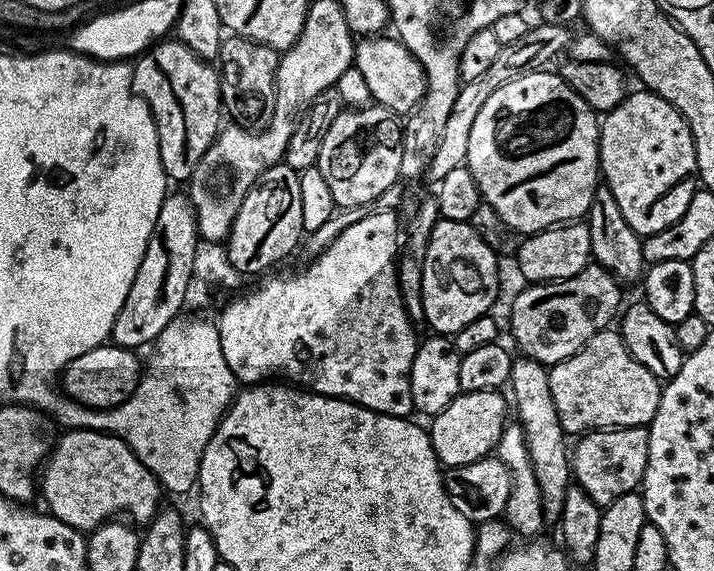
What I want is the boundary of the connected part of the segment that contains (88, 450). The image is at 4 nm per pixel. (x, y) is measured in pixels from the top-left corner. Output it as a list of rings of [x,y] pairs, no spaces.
[[[65,431],[42,465],[38,488],[42,496],[44,492],[46,508],[51,515],[85,534],[99,524],[107,525],[116,518],[111,516],[119,512],[124,515],[121,517],[137,525],[147,525],[162,508],[162,487],[155,474],[139,461],[122,438],[106,431]]]

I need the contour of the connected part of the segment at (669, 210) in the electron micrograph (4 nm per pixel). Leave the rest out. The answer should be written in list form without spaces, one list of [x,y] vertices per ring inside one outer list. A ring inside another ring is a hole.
[[[647,90],[639,91],[633,96],[632,93],[625,95],[623,102],[603,117],[600,124],[600,172],[603,183],[610,194],[614,194],[614,202],[618,202],[618,210],[622,210],[622,218],[645,237],[666,230],[666,226],[678,222],[678,218],[686,214],[690,198],[694,198],[698,191],[698,177],[694,142],[684,115],[661,96]]]

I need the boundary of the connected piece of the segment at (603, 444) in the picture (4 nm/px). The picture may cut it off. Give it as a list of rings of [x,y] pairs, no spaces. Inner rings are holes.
[[[602,428],[585,432],[570,452],[570,467],[575,483],[594,502],[606,506],[627,492],[641,487],[648,461],[648,429],[643,428]]]

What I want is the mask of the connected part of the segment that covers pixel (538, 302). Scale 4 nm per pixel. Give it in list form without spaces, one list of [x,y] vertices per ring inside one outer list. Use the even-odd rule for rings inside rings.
[[[589,263],[578,274],[546,284],[529,283],[512,300],[512,336],[519,351],[530,359],[551,366],[570,358],[594,334],[605,331],[621,311],[621,281],[599,264]],[[617,311],[617,312],[616,312]]]

